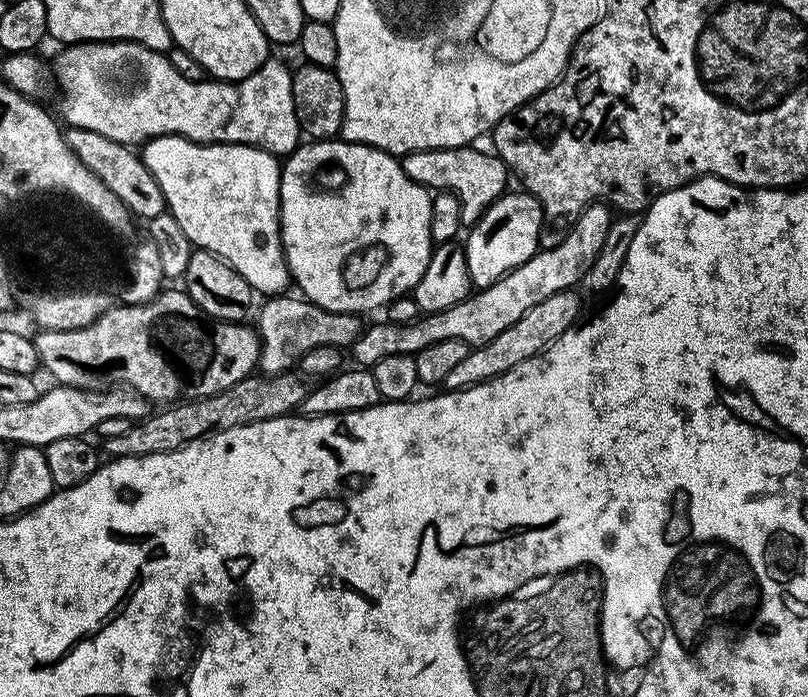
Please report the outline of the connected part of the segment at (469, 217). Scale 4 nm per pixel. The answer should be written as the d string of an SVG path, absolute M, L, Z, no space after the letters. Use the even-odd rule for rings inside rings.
M476 146L462 148L423 148L417 152L403 153L404 173L423 188L453 192L462 206L462 225L477 224L485 210L509 187L510 169L491 151L479 152Z

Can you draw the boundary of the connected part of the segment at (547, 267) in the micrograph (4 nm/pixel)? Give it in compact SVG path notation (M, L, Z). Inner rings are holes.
M593 202L576 217L576 222L564 240L558 246L538 250L522 266L508 272L501 280L496 280L488 288L473 291L458 306L450 306L450 310L429 312L421 315L419 320L409 324L372 324L363 329L350 349L357 365L371 366L377 364L389 354L410 354L426 350L434 342L446 340L461 340L469 346L485 344L490 338L498 338L506 326L514 326L530 306L538 306L550 294L569 291L579 285L584 279L585 272L600 256L602 242L606 242L606 234L610 230L614 216L608 213L609 205L604 202Z

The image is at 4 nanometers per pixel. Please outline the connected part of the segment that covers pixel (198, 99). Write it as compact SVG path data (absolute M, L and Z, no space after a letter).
M138 45L132 48L132 60L136 60L136 108L132 108L132 132L112 132L112 140L119 144L127 144L129 146L140 146L152 139L153 136L184 136L187 140L193 140L199 144L253 144L255 148L264 148L267 152L273 154L291 154L296 151L302 140L300 131L300 123L296 117L294 110L294 94L292 93L292 72L284 64L279 64L275 58L265 60L263 66L254 74L250 74L244 80L229 82L227 80L217 80L215 78L205 78L198 82L190 82L190 78L182 78L182 74L178 74L178 70L174 70L174 66L162 52L155 52L146 46Z

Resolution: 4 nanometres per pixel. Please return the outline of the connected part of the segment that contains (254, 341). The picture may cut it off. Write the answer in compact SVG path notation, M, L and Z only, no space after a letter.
M161 291L159 296L145 304L117 303L102 313L90 326L76 330L35 333L40 368L53 376L57 385L75 388L114 388L127 386L150 402L183 402L198 400L201 396L213 396L234 382L242 382L257 371L260 363L260 337L255 327L244 322L216 320L208 316L194 303L187 292Z

